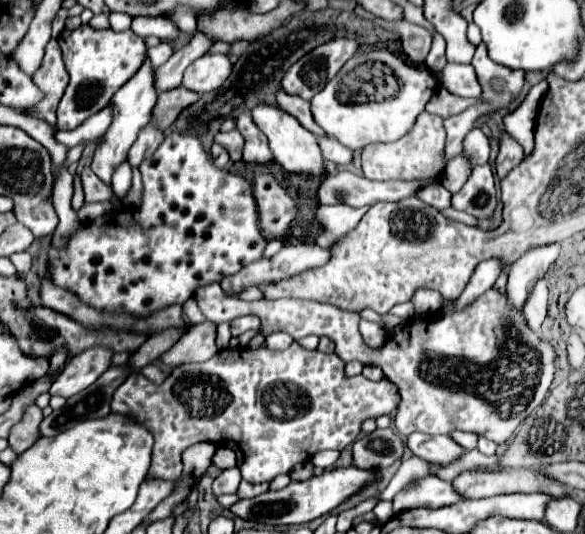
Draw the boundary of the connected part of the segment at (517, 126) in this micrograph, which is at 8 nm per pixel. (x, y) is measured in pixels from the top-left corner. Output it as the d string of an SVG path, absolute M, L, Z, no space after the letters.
M547 81L537 83L529 95L525 97L525 101L511 113L505 115L505 131L523 147L525 157L529 157L533 153L533 129L535 129L535 119L539 113L539 103L541 97L547 91Z

